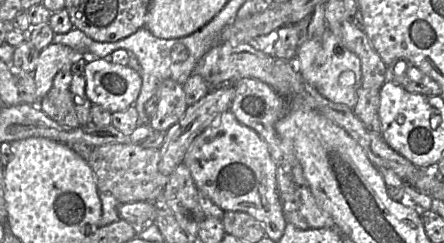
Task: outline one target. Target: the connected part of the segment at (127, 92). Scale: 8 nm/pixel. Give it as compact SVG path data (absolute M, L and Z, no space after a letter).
M90 57L85 65L85 93L92 104L111 113L134 106L142 78L134 69L112 63L109 58Z

